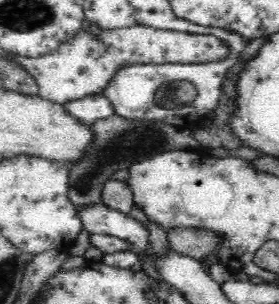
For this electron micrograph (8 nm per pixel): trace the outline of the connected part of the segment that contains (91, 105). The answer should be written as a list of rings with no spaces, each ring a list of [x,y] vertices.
[[[104,93],[86,96],[85,98],[74,100],[64,104],[67,113],[75,119],[81,120],[82,124],[93,125],[101,119],[115,115],[115,109],[111,107],[111,101]]]

